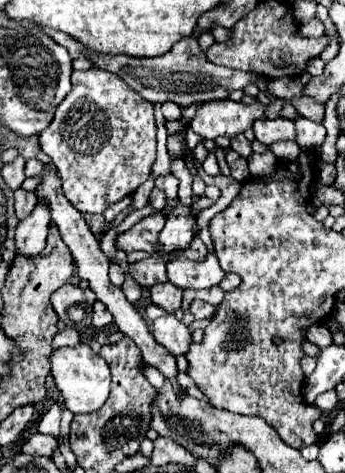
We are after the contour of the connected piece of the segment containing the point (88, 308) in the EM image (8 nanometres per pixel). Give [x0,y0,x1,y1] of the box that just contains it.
[52,283,94,331]

